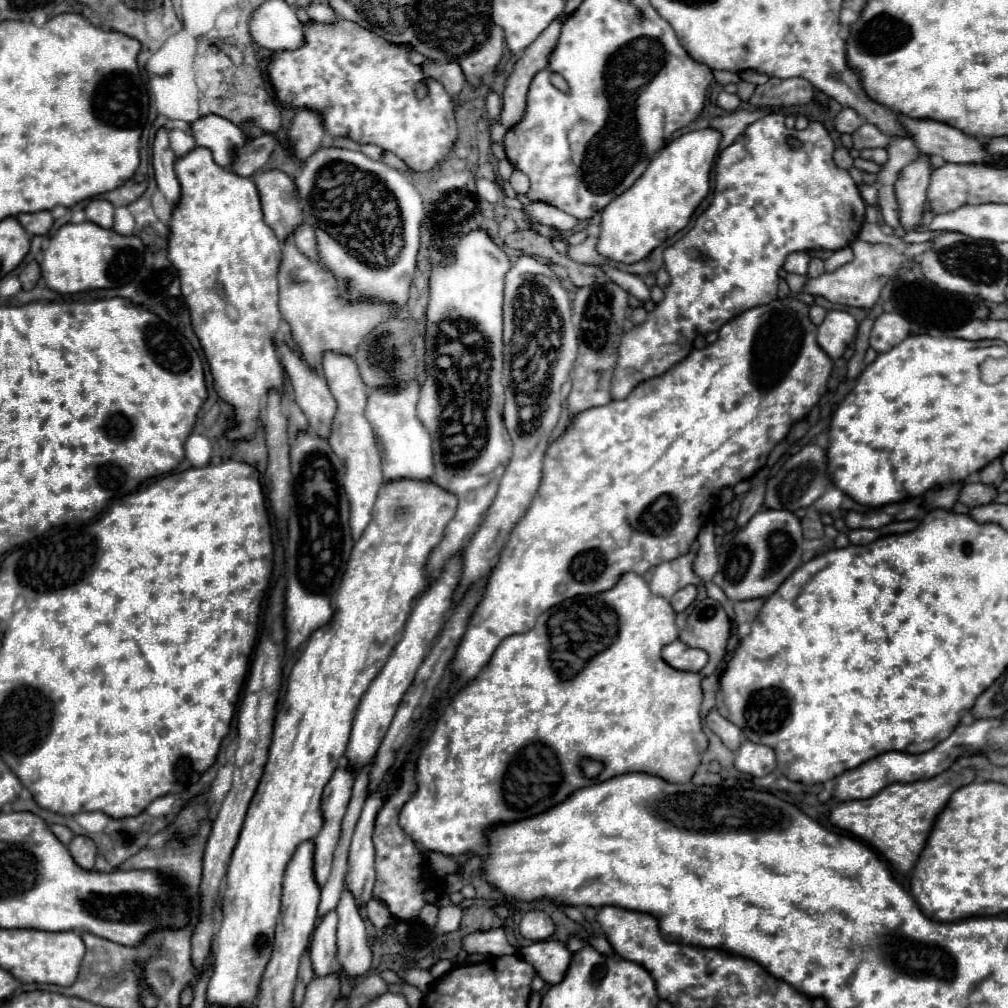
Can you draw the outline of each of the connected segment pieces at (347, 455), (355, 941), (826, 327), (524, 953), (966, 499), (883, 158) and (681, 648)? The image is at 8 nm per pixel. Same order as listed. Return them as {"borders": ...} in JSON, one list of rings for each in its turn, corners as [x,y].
{"borders":[[[[327,352],[323,356],[323,374],[329,384],[329,390],[333,392],[337,400],[337,414],[333,420],[333,430],[329,436],[329,444],[337,458],[341,460],[341,474],[343,474],[343,488],[349,500],[349,526],[353,542],[357,542],[363,534],[363,530],[373,520],[373,506],[377,500],[377,494],[383,486],[381,476],[381,454],[377,450],[377,442],[373,436],[373,428],[369,420],[365,418],[365,404],[367,404],[367,386],[363,384],[357,364],[351,356],[341,356]]],[[[343,890],[337,906],[337,964],[347,978],[363,976],[371,968],[371,948],[367,944],[365,924],[353,896]]],[[[831,310],[827,312],[825,320],[819,326],[817,342],[819,346],[833,358],[841,358],[847,344],[855,338],[857,322],[855,318],[845,310]]],[[[555,940],[533,942],[531,946],[521,948],[519,954],[525,962],[537,968],[537,974],[547,984],[559,984],[571,962],[571,952],[565,948],[563,942],[555,942]]],[[[967,482],[959,494],[959,502],[973,508],[973,506],[983,506],[993,502],[995,496],[997,496],[997,488],[981,482]]],[[[883,148],[861,150],[861,158],[865,158],[865,160],[873,160],[873,162],[877,162],[877,164],[885,164],[885,162],[887,162],[887,150],[883,150]]],[[[675,640],[675,644],[667,644],[661,656],[669,666],[685,672],[699,672],[709,660],[707,652],[701,652],[699,648],[689,648],[681,640]]]]}

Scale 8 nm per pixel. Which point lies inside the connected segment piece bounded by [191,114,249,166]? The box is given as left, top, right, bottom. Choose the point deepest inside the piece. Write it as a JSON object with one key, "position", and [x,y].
{"position":[222,137]}

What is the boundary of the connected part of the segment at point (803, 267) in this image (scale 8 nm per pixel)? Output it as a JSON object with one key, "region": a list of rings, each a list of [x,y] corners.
{"region":[[[793,252],[787,256],[783,270],[785,272],[795,272],[795,274],[805,274],[809,264],[809,254],[807,252]]]}

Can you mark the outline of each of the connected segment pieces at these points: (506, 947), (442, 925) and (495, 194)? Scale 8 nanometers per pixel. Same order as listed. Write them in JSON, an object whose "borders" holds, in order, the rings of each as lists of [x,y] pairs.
{"borders":[[[[503,928],[479,930],[463,938],[463,950],[467,954],[493,954],[493,956],[507,956],[515,954],[515,948],[507,942]]],[[[441,906],[437,928],[431,934],[439,936],[439,934],[453,932],[453,930],[459,928],[459,922],[461,922],[461,908],[459,906]]],[[[479,178],[477,180],[477,194],[487,200],[487,202],[497,202],[501,198],[501,188],[497,182],[491,182],[491,180],[485,180],[485,178]]]]}

